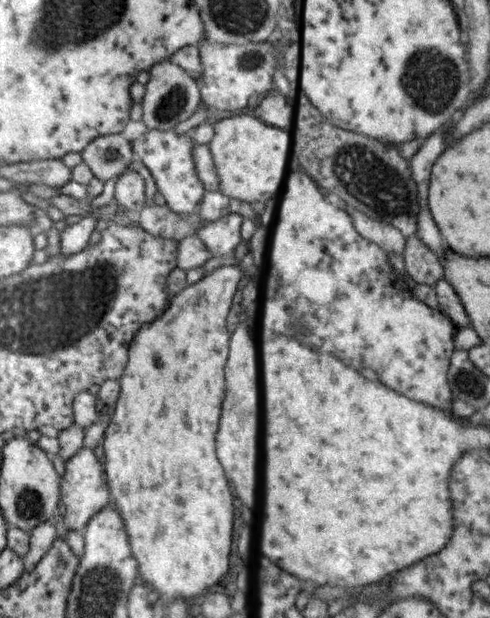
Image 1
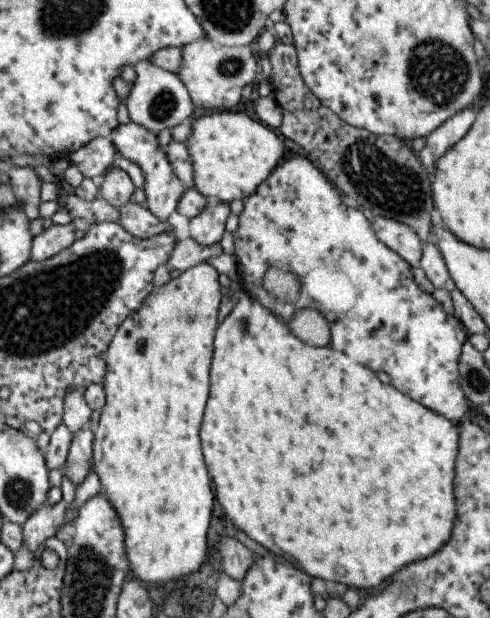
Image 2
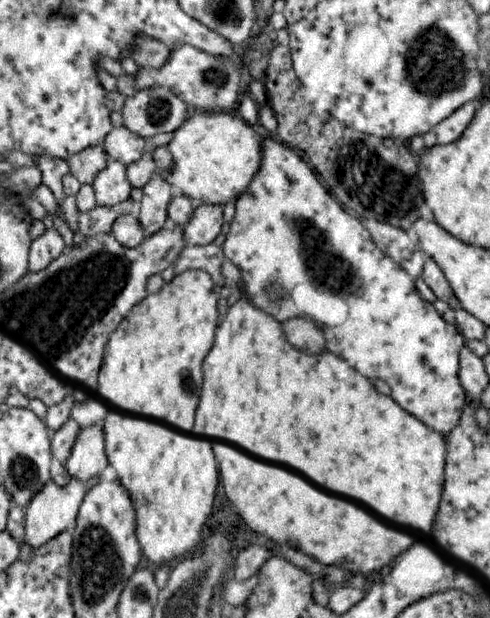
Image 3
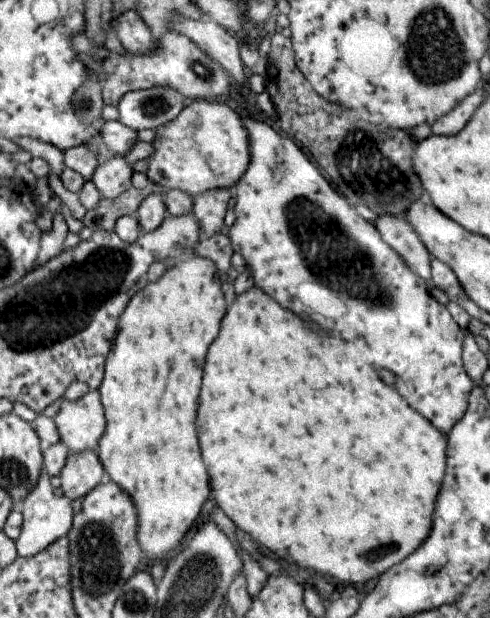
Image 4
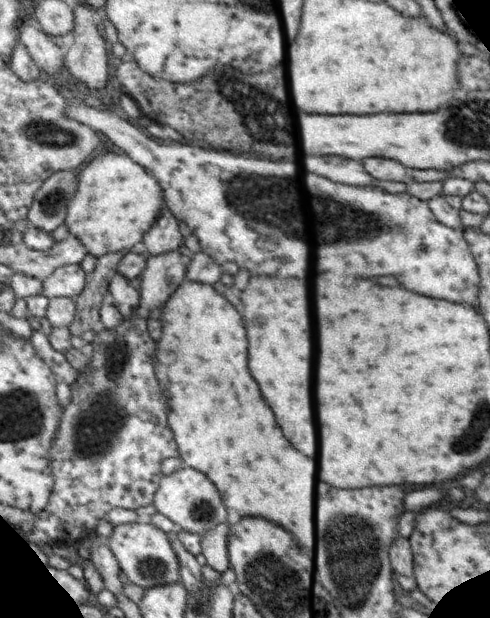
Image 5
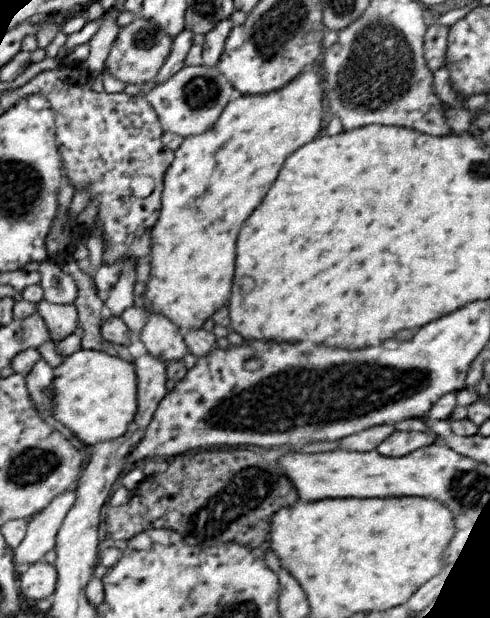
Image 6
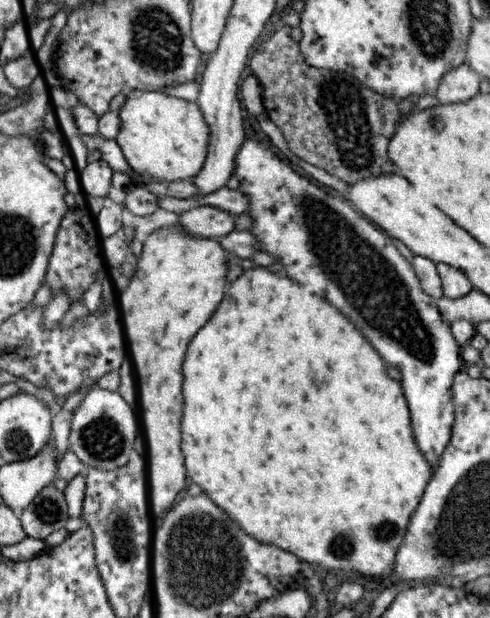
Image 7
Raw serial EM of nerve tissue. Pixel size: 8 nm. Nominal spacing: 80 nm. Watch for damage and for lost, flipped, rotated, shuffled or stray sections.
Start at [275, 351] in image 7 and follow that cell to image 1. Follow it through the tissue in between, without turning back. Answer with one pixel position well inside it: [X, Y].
[334, 477]

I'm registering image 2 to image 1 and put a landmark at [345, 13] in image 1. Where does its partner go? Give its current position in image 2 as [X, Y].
[353, 13]

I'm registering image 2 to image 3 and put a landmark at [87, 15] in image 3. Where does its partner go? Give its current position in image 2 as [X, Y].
[89, 12]

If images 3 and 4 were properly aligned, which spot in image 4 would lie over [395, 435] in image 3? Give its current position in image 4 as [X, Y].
[401, 425]

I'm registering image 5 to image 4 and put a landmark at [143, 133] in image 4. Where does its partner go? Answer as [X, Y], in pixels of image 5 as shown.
[65, 224]

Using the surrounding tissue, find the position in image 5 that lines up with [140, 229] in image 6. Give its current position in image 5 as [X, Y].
[144, 372]

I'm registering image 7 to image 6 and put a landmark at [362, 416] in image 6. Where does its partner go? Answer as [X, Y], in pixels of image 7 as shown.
[403, 283]

